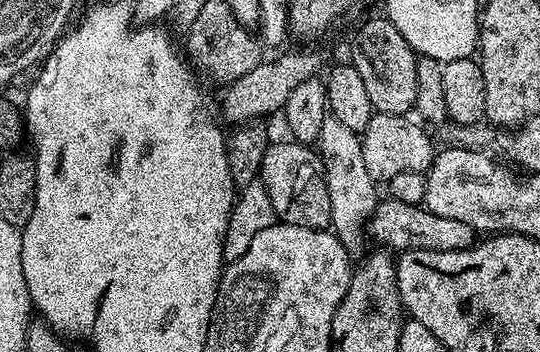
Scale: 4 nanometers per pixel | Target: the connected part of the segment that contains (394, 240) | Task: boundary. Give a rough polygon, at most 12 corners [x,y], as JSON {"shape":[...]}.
{"shape":[[384,197],[369,219],[391,252],[476,245],[462,220]]}

